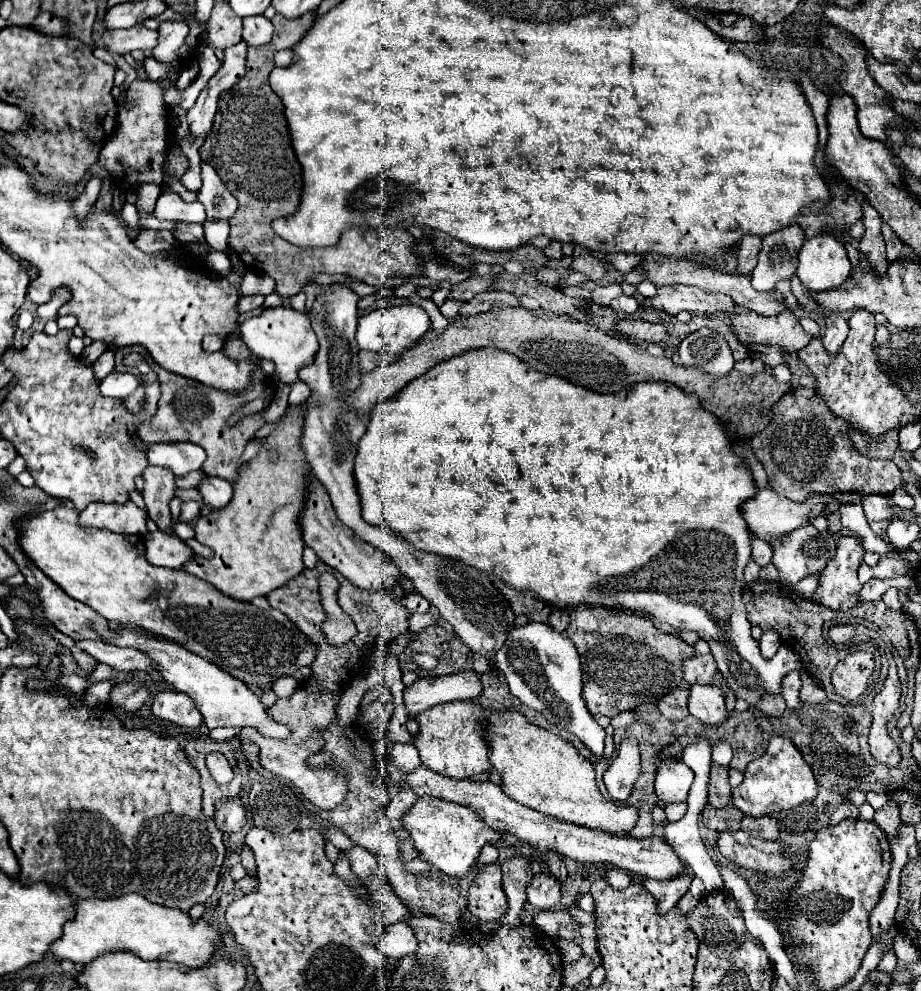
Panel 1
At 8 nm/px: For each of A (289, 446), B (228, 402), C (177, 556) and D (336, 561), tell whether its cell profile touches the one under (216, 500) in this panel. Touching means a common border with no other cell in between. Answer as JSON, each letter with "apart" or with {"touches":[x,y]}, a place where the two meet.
{"A":{"touches":[229,501]},"B":{"touches":[220,477]},"C":"apart","D":"apart"}

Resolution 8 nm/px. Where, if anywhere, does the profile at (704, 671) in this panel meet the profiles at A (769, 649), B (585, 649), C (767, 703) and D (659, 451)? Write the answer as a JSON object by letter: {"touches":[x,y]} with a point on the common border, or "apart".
{"A":"apart","B":{"touches":[681,669]},"C":"apart","D":{"touches":[715,662]}}

